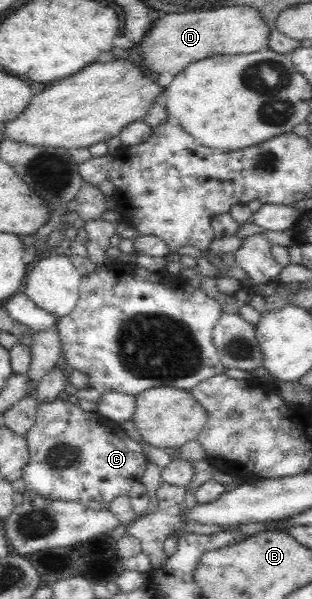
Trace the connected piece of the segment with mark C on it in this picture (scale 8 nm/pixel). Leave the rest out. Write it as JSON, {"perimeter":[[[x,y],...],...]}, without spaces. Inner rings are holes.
{"perimeter":[[[58,396],[51,401],[37,399],[35,423],[27,431],[25,438],[30,453],[27,465],[22,471],[26,491],[34,491],[51,500],[81,503],[95,511],[107,510],[113,499],[128,495],[133,483],[141,481],[150,463],[143,451],[143,445],[131,439],[120,424],[97,411],[84,411],[77,404]]]}

